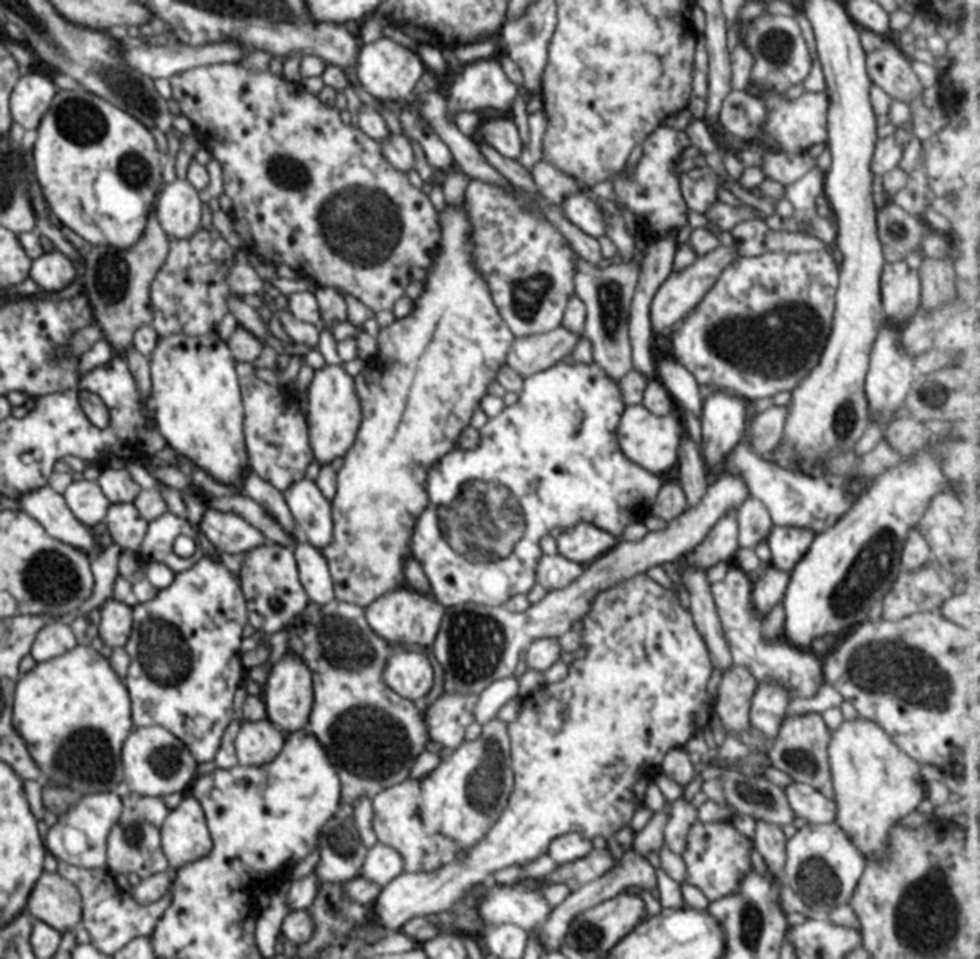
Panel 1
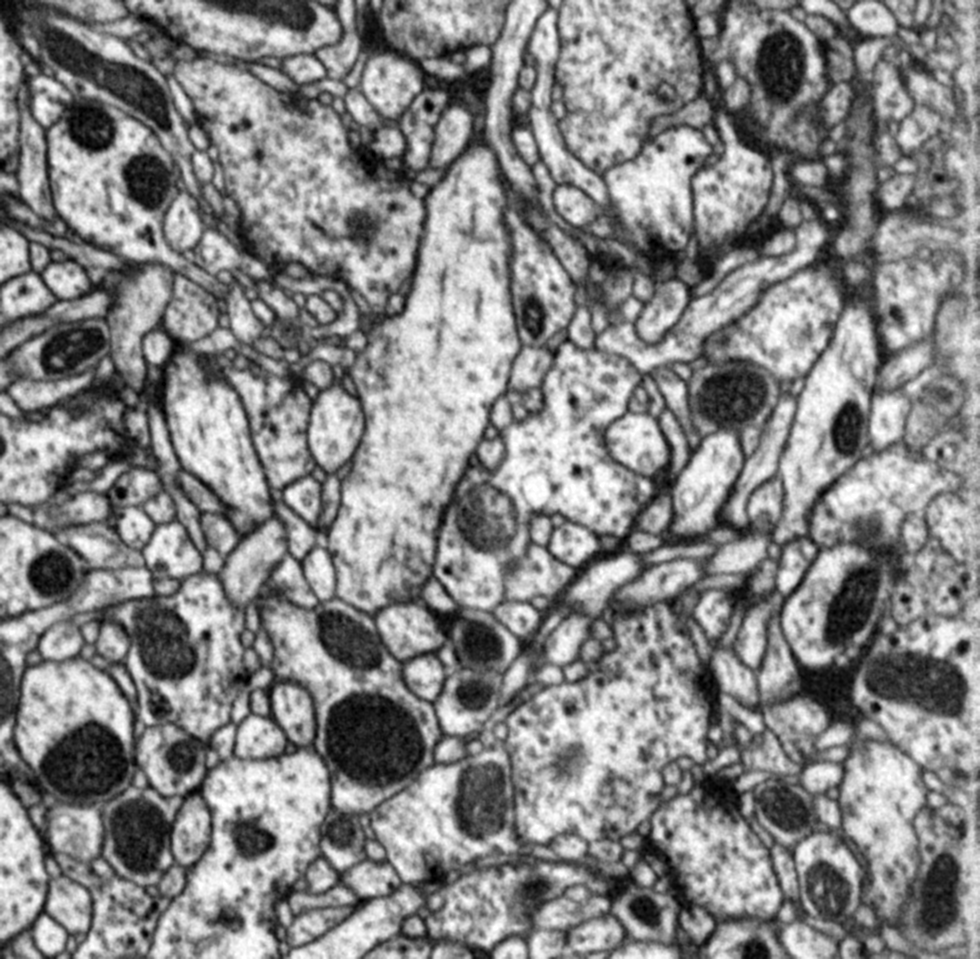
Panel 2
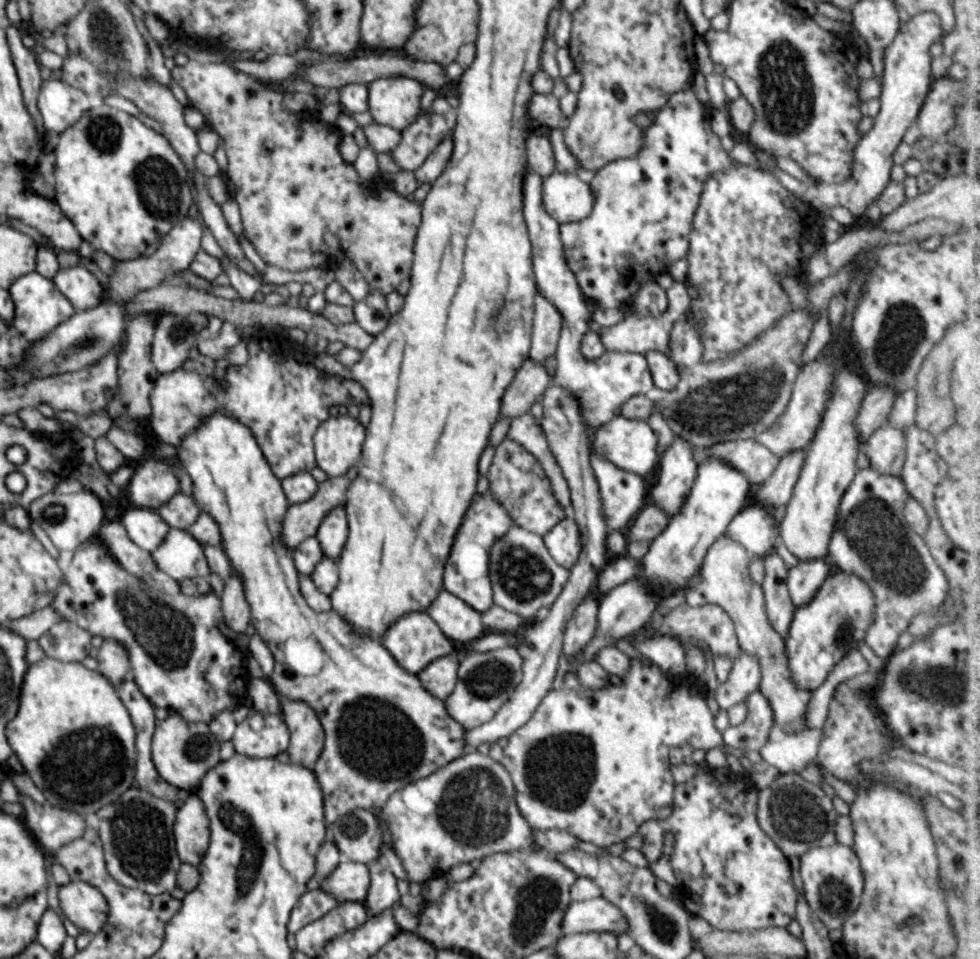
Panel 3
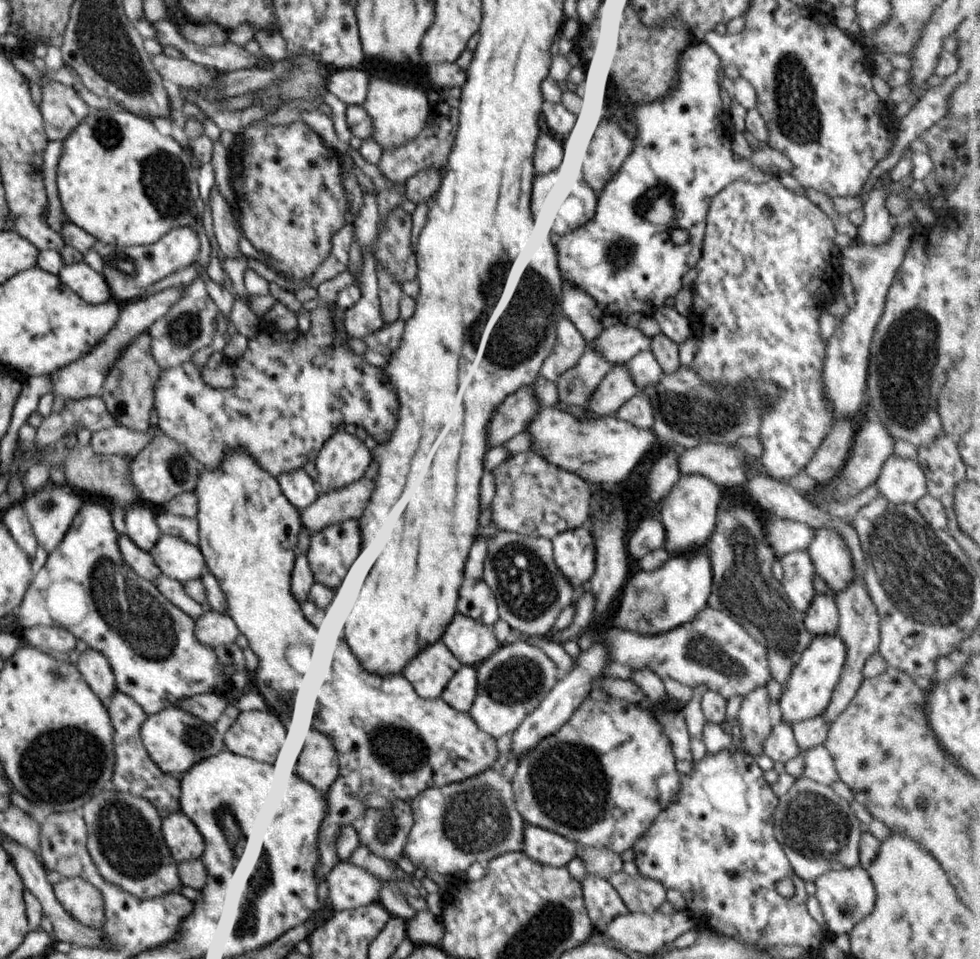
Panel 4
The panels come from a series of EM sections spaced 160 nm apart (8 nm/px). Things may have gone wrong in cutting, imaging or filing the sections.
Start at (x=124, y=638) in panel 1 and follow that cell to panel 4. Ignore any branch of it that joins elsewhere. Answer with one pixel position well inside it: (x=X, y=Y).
(x=94, y=666)

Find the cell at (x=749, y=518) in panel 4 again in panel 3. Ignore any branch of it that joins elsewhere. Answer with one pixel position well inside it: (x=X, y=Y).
(x=725, y=581)

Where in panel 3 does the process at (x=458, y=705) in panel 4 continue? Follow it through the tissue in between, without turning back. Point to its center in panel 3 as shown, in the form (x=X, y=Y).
(x=441, y=677)

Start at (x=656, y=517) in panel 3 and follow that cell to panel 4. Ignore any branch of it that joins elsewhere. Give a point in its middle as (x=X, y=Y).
(x=651, y=535)

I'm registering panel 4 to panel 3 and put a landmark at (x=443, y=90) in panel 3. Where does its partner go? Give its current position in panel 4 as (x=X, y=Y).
(x=437, y=86)

